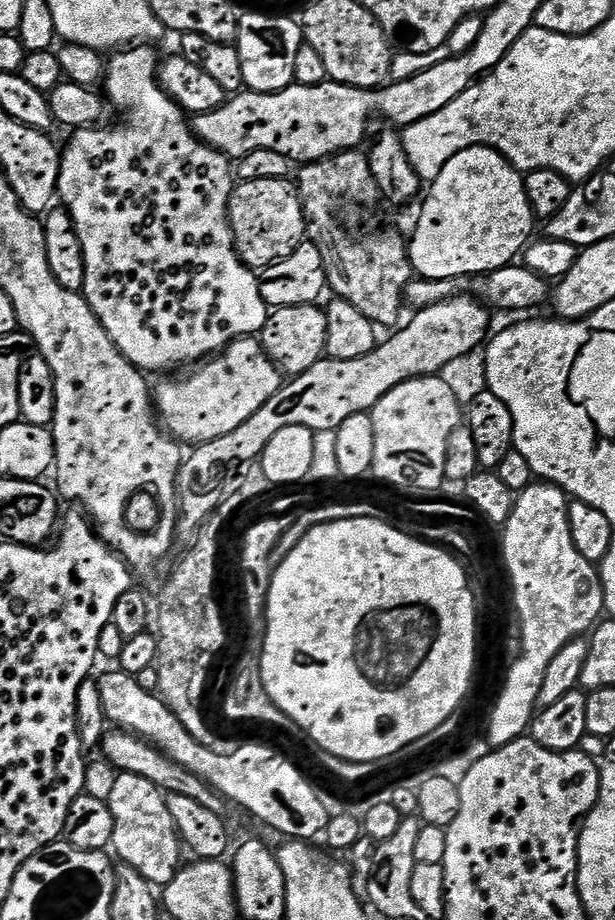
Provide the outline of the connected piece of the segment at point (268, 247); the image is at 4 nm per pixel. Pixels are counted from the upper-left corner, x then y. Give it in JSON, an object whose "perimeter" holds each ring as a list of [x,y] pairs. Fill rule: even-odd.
{"perimeter":[[[262,178],[237,183],[232,189],[232,197],[228,203],[228,221],[232,223],[232,237],[236,243],[236,252],[240,261],[253,270],[263,270],[282,262],[282,258],[290,258],[298,246],[306,240],[306,221],[304,219],[304,203],[300,200],[300,189],[291,179]]]}

